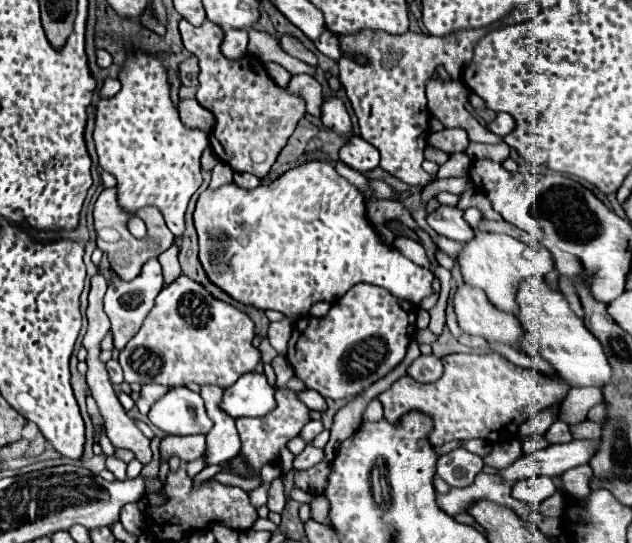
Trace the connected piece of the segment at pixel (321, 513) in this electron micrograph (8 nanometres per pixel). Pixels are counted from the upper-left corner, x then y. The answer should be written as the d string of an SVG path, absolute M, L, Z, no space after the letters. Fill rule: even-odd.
M320 494L315 499L309 502L311 506L311 518L319 524L327 524L327 526L333 526L331 524L331 518L329 518L329 500L324 495Z

